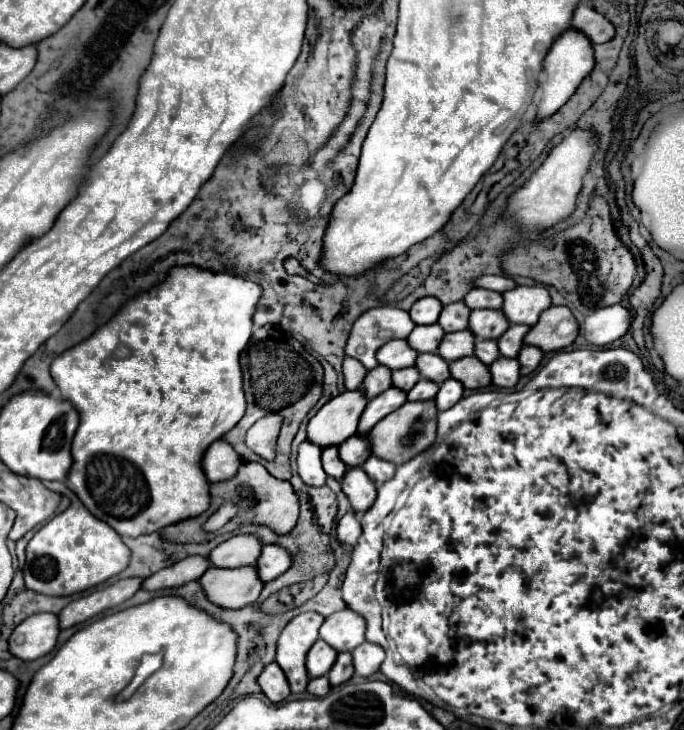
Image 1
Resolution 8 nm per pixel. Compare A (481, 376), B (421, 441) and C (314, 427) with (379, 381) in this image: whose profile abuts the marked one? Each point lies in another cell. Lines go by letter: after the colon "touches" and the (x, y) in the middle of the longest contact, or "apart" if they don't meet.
A: apart
B: apart
C: touches (365, 393)

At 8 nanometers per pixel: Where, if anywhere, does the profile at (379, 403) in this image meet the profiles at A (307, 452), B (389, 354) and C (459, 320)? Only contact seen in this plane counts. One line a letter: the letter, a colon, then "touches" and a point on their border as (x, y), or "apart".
A: apart
B: apart
C: apart

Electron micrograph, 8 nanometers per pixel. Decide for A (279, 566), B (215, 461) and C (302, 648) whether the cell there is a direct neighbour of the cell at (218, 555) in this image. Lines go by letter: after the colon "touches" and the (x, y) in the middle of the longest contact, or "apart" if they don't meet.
A: touches (259, 555)
B: apart
C: apart

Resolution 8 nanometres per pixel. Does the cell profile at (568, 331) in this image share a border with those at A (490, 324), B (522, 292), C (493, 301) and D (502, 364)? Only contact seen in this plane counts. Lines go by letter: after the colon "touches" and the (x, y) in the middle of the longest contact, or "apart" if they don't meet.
A: apart
B: touches (540, 314)
C: apart
D: apart

